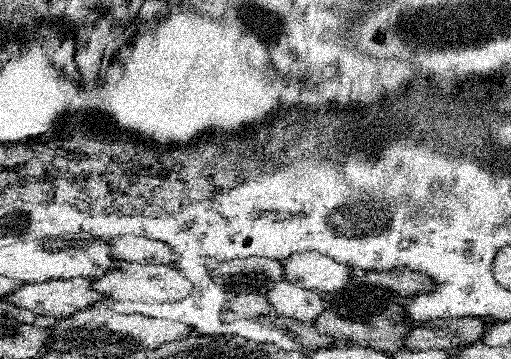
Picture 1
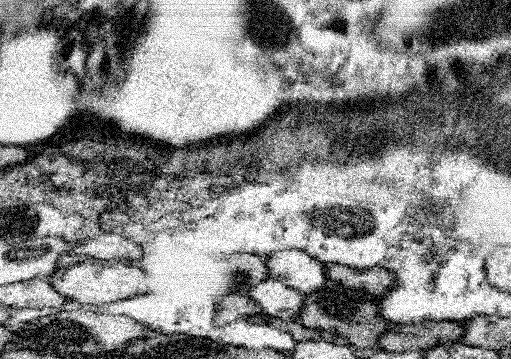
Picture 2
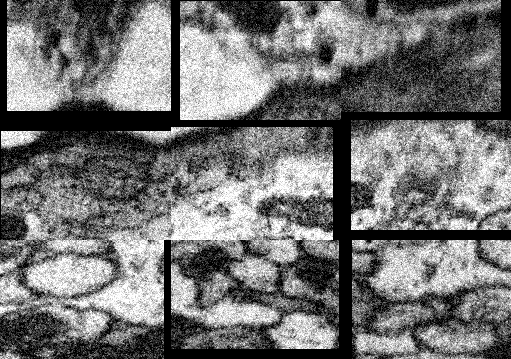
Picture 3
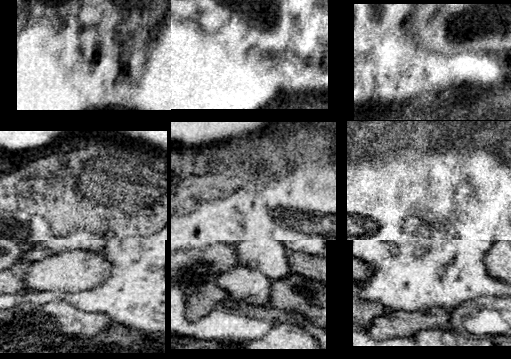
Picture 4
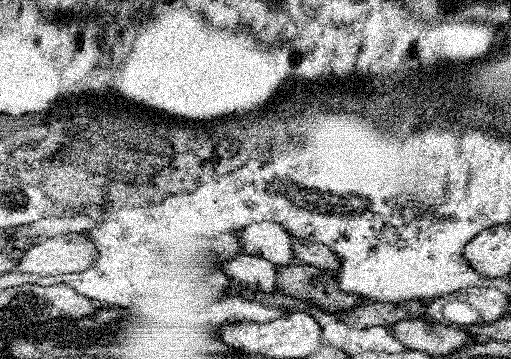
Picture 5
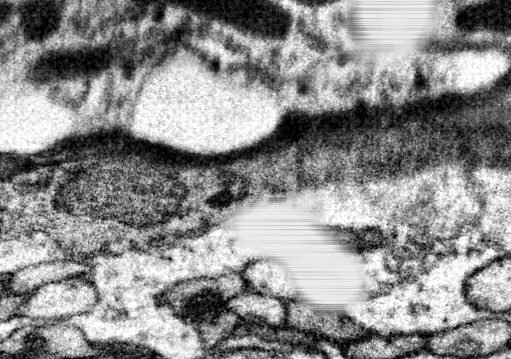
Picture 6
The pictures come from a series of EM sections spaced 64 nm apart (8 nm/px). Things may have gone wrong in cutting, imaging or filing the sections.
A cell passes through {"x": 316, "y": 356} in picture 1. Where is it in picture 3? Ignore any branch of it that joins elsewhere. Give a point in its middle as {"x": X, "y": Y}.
{"x": 300, "y": 333}

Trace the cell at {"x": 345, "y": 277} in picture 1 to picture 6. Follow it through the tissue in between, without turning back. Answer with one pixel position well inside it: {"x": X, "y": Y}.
{"x": 270, "y": 277}

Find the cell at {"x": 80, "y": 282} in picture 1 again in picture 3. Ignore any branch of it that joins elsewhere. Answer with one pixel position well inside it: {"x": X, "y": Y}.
{"x": 8, "y": 289}

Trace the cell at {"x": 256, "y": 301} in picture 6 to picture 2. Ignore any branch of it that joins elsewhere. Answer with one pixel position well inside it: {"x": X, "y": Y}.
{"x": 276, "y": 300}

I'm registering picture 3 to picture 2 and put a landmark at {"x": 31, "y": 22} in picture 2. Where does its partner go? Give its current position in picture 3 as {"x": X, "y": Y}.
{"x": 14, "y": 11}

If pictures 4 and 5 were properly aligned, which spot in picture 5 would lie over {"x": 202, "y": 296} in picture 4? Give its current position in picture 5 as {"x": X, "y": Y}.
{"x": 215, "y": 284}

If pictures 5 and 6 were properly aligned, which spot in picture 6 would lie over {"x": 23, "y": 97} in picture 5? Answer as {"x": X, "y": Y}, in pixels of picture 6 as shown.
{"x": 31, "y": 141}

